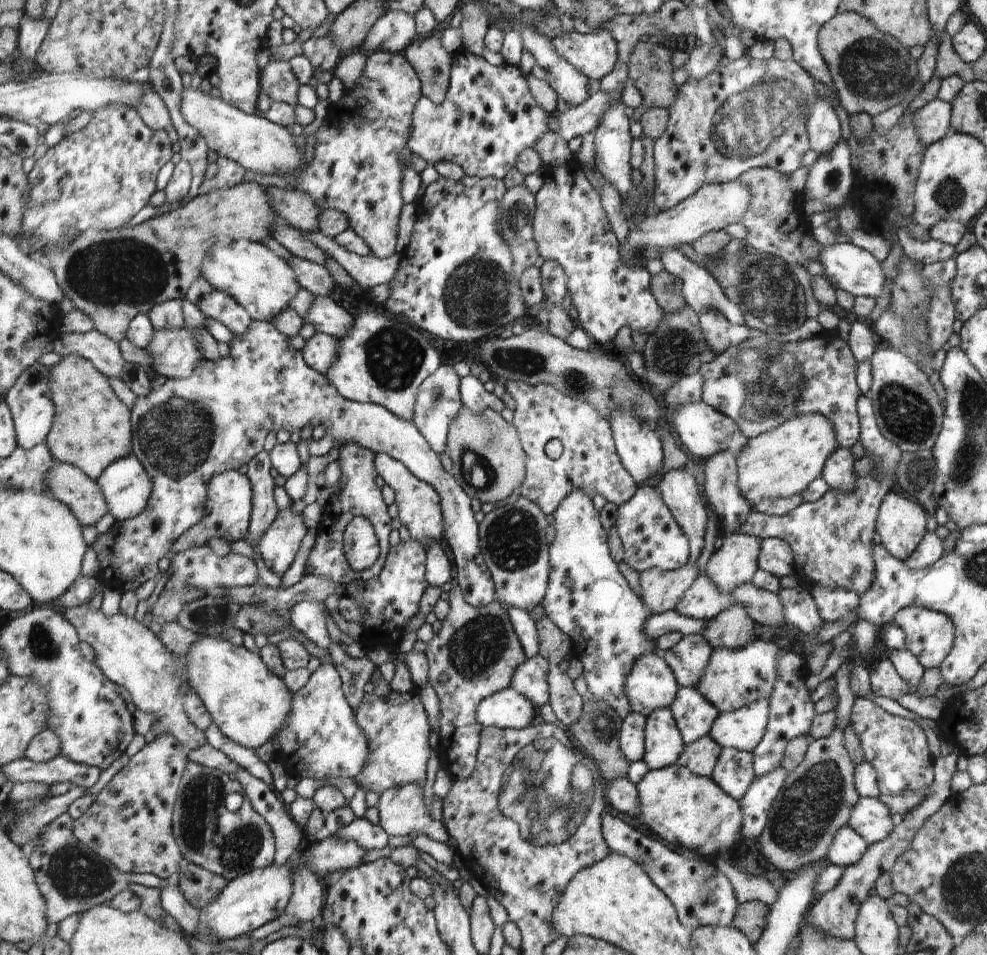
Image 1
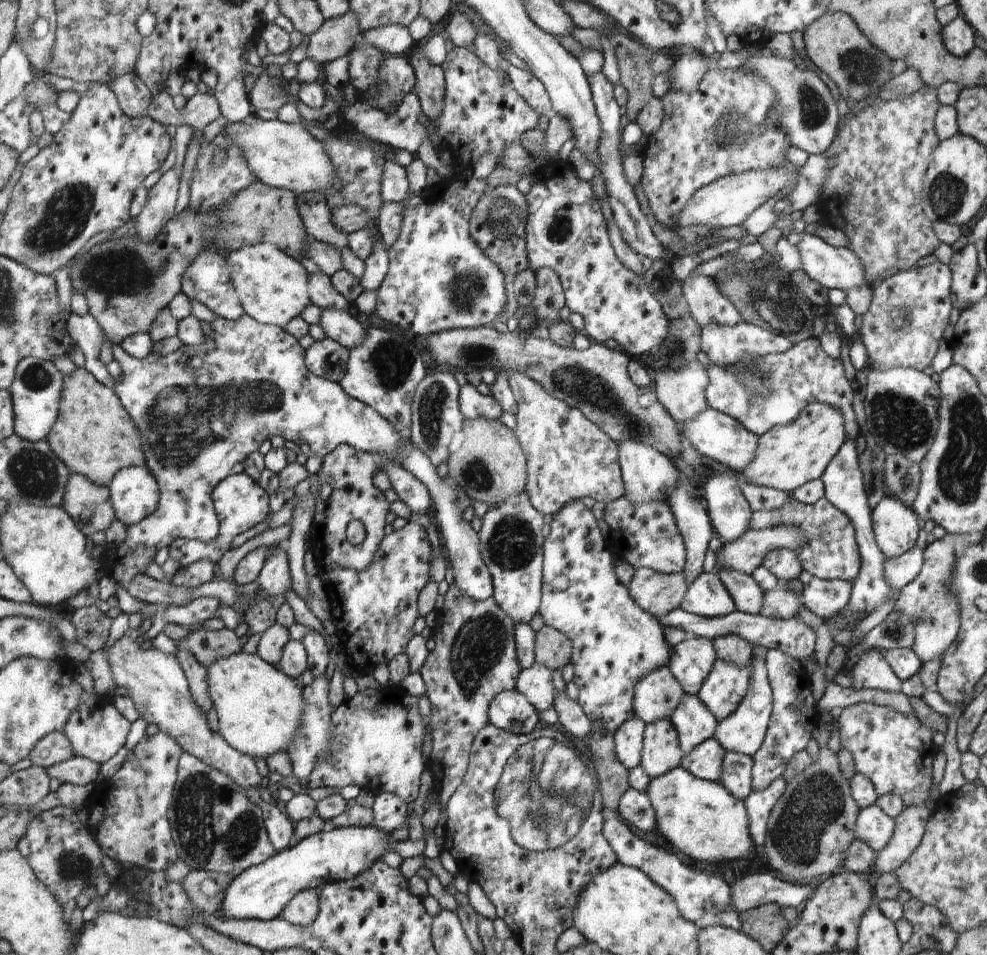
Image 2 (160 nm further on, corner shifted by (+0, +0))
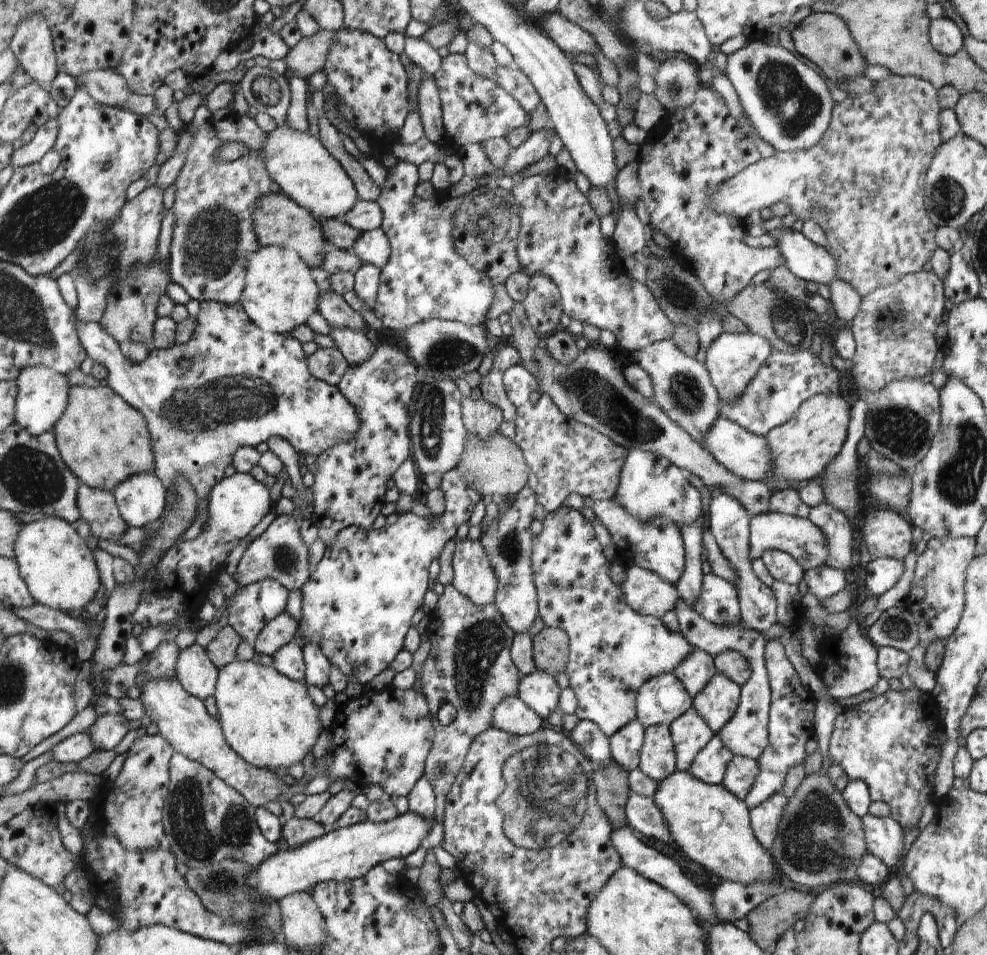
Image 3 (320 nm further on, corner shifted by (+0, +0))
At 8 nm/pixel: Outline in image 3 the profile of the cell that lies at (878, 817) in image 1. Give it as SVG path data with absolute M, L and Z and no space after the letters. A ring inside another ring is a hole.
M868 813L861 818L867 852L879 858L888 868L894 868L903 858L903 828L891 816L875 817Z

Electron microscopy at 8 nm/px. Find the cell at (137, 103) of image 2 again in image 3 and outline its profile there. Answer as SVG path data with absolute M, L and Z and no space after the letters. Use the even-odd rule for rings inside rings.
M113 69L91 70L82 73L79 77L74 78L78 85L82 87L96 102L100 104L120 107L126 102L126 99L134 93L133 90L125 83L123 78Z

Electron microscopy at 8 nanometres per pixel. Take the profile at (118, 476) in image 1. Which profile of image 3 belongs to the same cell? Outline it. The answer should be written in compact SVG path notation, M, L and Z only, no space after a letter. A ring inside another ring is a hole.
M153 472L128 477L113 493L128 527L146 527L160 519L165 511L167 492Z

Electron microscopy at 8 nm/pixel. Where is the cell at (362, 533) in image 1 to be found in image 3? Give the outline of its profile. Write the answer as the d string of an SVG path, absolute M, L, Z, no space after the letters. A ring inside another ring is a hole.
M456 468L449 470L446 474L443 474L441 482L442 492L444 492L444 498L446 504L446 511L440 516L434 516L430 514L428 517L444 517L445 521L448 521L448 530L444 528L436 528L432 526L432 522L428 520L428 517L420 517L416 515L414 511L398 514L398 520L394 524L389 526L383 526L381 529L372 529L365 531L363 528L357 526L349 526L348 528L342 529L335 538L335 541L328 545L325 548L325 553L321 561L316 566L316 570L311 576L311 580L307 582L306 585L301 589L302 599L301 599L301 608L302 608L302 618L299 623L299 634L297 639L300 642L300 645L305 645L306 643L314 643L320 647L322 654L328 658L328 660L346 676L348 681L352 681L358 684L368 684L376 674L380 674L382 670L390 667L390 662L395 660L400 652L406 647L406 634L407 630L411 628L411 620L416 611L422 606L422 600L424 600L424 594L428 590L428 566L430 562L440 556L440 553L443 552L446 542L450 538L454 538L457 533L456 530L468 521L470 516L472 516L472 510L474 510L474 505L476 502L480 502L482 499L481 494L472 486L466 482L466 479L463 477L463 474Z

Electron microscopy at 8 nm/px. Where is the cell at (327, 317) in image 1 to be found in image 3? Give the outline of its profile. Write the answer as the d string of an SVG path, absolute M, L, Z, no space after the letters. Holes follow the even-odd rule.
M331 327L328 334L349 366L358 366L372 358L375 346L363 332Z

